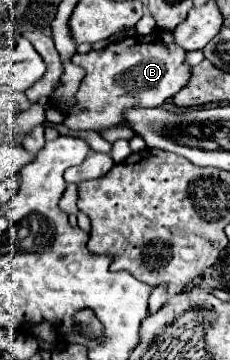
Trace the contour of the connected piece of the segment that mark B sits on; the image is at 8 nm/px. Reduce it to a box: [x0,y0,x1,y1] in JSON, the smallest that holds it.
[58,29,190,131]

